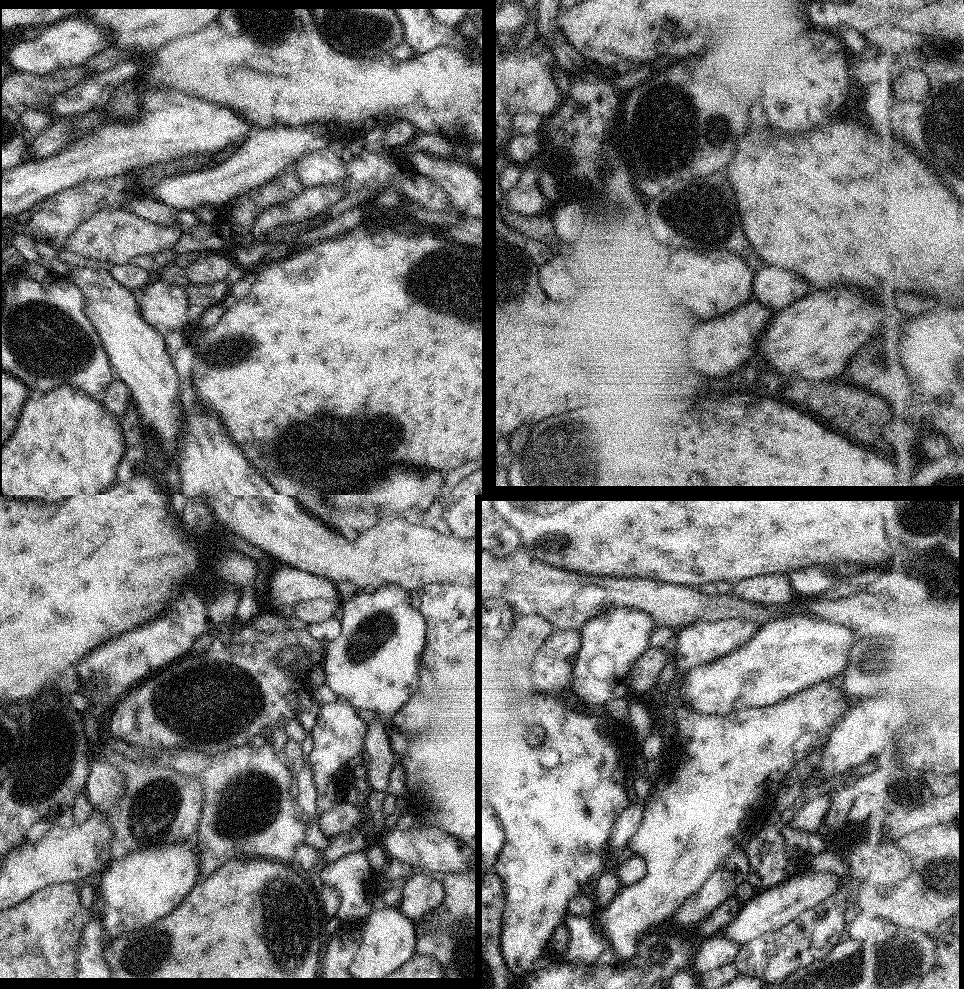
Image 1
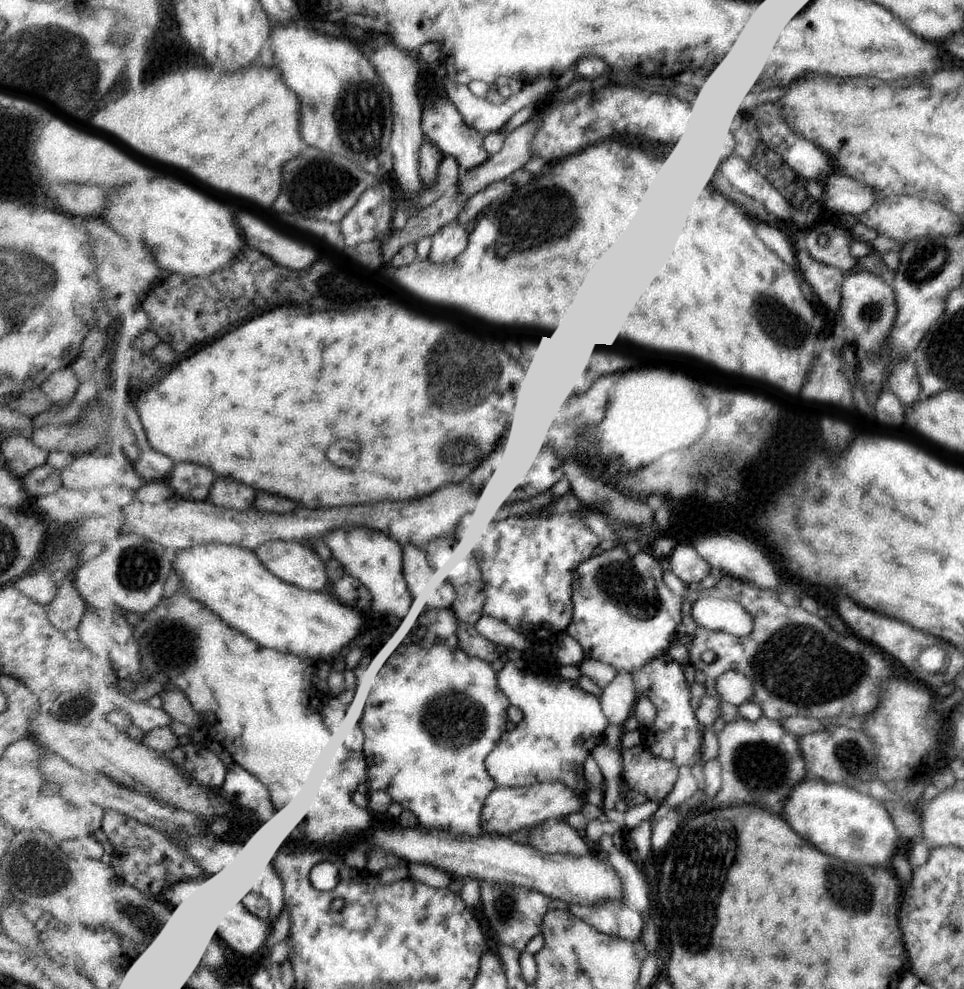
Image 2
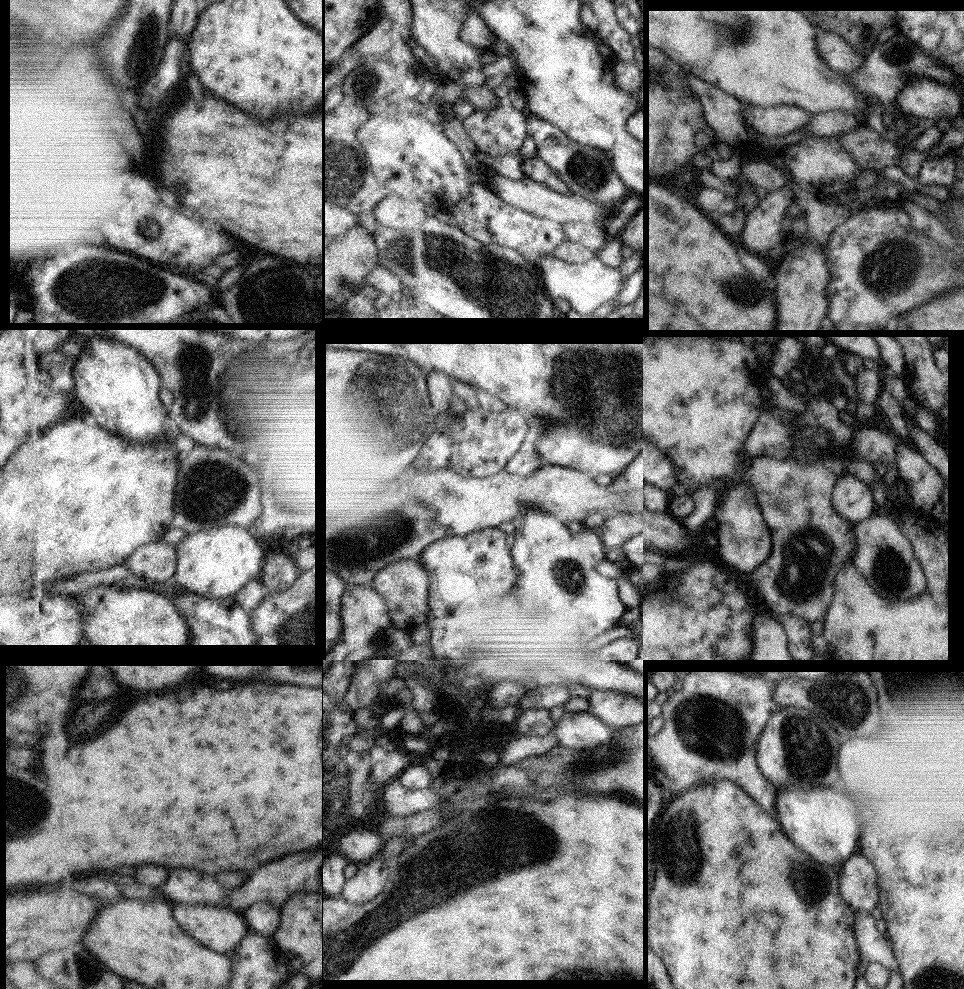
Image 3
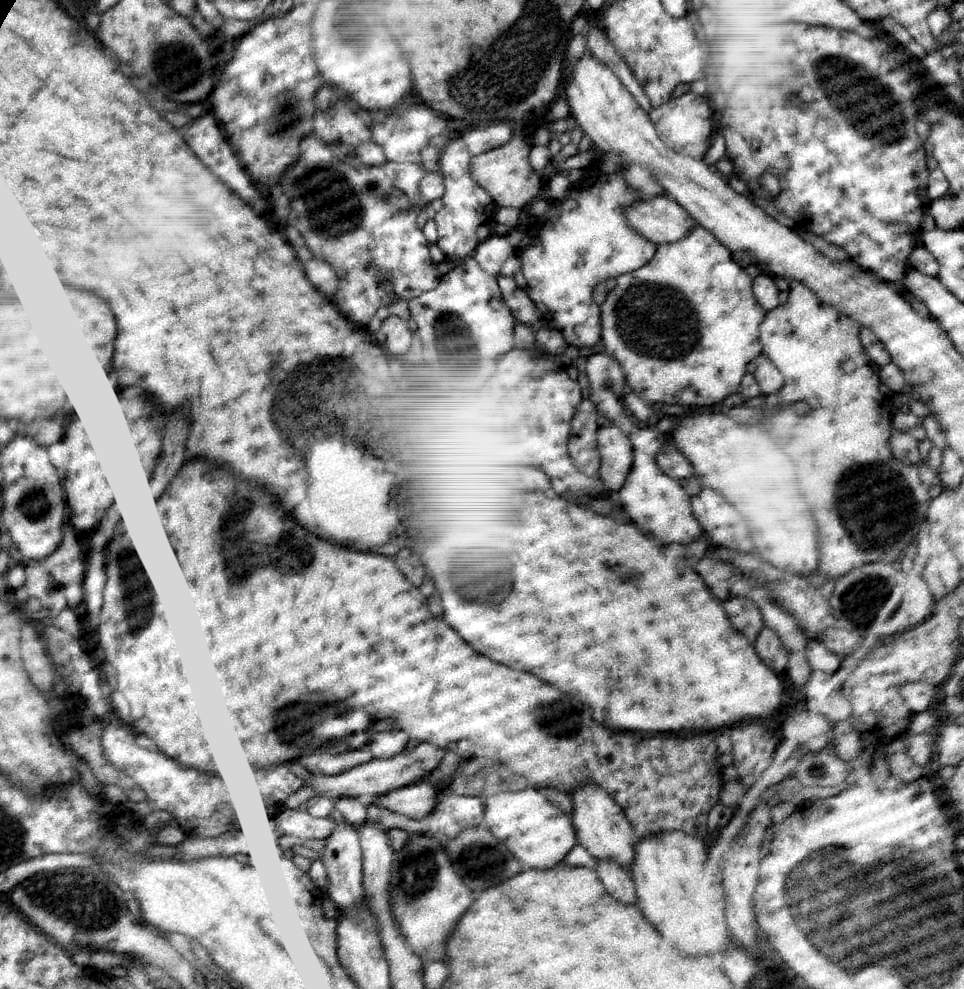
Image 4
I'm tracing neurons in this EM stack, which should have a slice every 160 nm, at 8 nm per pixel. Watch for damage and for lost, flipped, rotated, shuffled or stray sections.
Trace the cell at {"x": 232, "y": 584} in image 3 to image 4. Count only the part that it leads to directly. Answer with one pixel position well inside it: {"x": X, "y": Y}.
{"x": 539, "y": 835}

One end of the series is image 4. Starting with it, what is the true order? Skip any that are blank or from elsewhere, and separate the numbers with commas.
4, 2, 1, 3

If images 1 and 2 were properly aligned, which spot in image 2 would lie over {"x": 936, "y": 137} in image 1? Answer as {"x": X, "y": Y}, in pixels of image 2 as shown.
{"x": 87, "y": 90}

